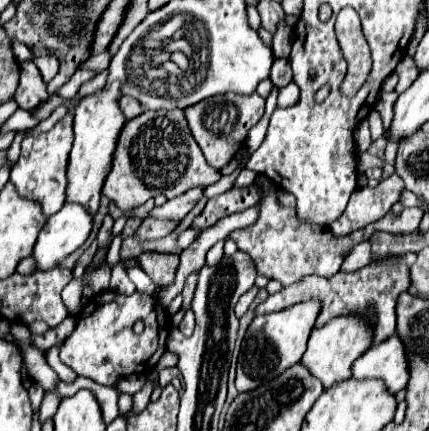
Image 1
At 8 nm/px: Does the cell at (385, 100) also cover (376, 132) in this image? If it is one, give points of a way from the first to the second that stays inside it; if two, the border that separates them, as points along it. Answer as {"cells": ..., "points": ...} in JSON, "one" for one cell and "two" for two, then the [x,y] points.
{"cells":"two","points":[[374,109],[377,110],[377,112],[379,112],[379,114],[381,115],[384,133]]}

